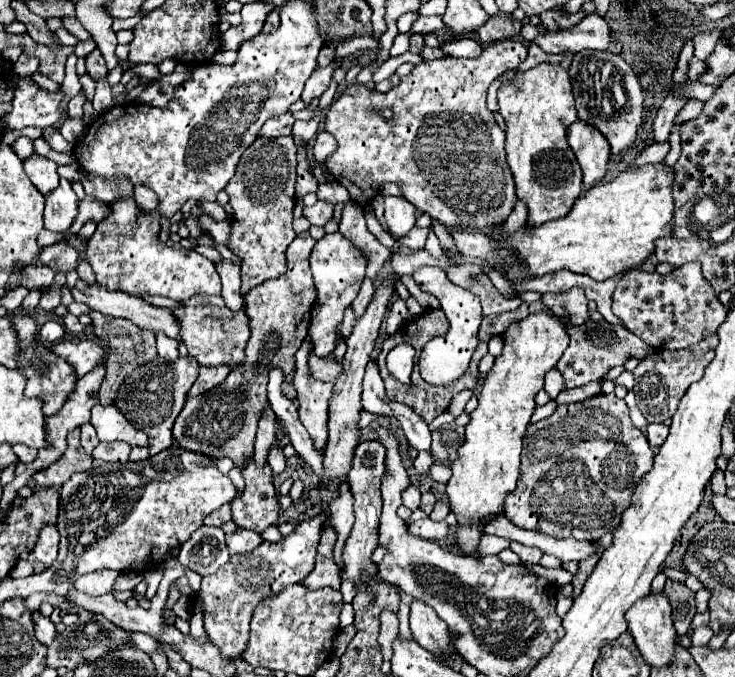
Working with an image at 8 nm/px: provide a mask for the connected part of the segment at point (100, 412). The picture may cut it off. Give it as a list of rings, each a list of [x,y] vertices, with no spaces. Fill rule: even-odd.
[[[95,406],[91,410],[91,424],[97,430],[101,442],[115,442],[123,440],[131,446],[147,446],[149,438],[143,430],[135,428],[117,408],[111,406]]]

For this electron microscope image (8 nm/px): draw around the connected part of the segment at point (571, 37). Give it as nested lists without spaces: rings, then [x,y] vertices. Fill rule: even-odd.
[[[591,14],[591,16],[585,16],[577,26],[569,30],[547,32],[545,36],[539,34],[535,42],[547,54],[561,54],[565,50],[569,52],[607,50],[613,40],[611,40],[611,28],[607,20],[599,18],[597,14]]]

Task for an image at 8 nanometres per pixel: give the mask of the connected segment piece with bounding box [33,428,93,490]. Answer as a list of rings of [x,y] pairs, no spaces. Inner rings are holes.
[[[75,428],[73,432],[69,432],[67,452],[55,464],[51,464],[51,468],[45,468],[43,472],[37,472],[33,476],[33,482],[37,486],[59,490],[73,474],[87,472],[87,470],[93,468],[91,456],[87,456],[85,450],[79,444],[79,434],[81,434],[81,428]]]

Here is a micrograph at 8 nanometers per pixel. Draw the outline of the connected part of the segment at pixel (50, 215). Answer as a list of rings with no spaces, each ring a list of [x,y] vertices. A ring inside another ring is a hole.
[[[61,178],[59,186],[45,196],[45,228],[53,232],[65,232],[71,228],[77,216],[77,196],[71,182]]]

